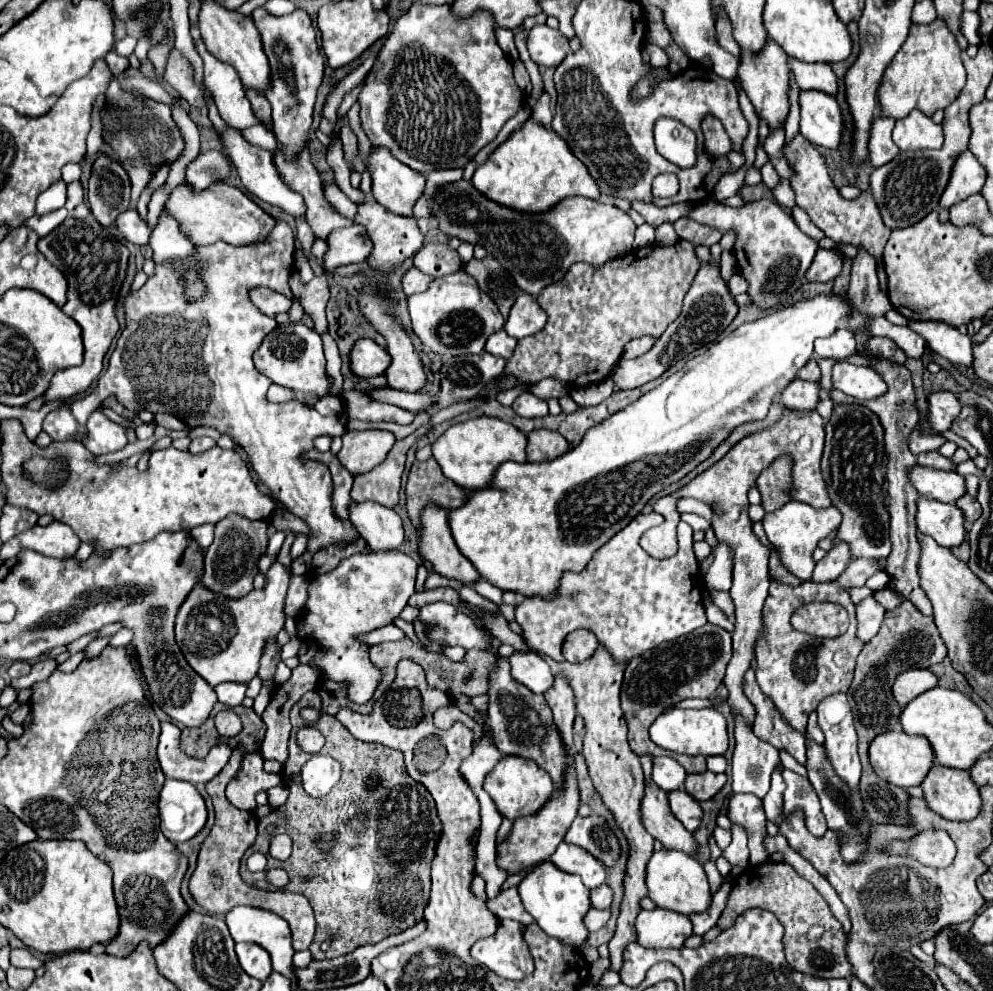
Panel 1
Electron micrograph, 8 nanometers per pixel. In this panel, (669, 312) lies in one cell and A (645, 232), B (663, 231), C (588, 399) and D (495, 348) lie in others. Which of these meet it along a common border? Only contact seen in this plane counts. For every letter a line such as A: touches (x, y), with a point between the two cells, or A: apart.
A: touches (644, 246)
B: touches (669, 245)
C: touches (589, 383)
D: touches (513, 351)

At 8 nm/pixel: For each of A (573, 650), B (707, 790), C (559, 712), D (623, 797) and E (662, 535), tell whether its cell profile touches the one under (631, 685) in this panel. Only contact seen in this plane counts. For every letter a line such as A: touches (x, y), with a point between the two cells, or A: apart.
A: apart
B: touches (698, 772)
C: apart
D: touches (623, 714)
E: touches (730, 658)

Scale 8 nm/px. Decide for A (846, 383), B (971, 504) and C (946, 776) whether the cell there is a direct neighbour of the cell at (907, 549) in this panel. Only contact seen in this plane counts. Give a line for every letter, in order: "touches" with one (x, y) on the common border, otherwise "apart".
A: touches (867, 399)
B: apart
C: apart

